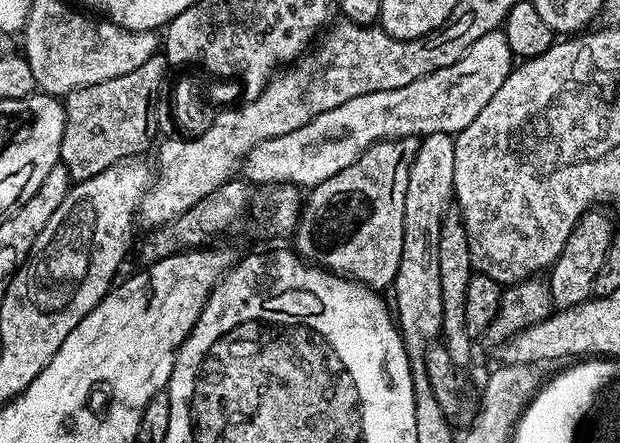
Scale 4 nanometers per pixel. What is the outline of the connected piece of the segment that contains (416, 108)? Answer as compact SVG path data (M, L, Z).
M501 29L492 30L474 42L467 52L448 68L440 68L422 76L414 80L414 84L406 84L406 88L390 88L386 92L370 92L366 96L354 96L354 100L346 104L338 104L338 108L330 112L322 112L322 116L310 120L310 124L294 132L286 132L286 136L278 136L258 144L244 157L243 177L253 184L290 182L294 186L311 188L330 180L330 176L342 172L342 168L350 168L350 164L354 164L354 160L358 160L362 152L370 149L375 142L385 142L395 138L419 140L425 134L455 136L477 119L478 113L486 108L489 101L494 98L494 94L502 88L502 83L511 72L515 60L504 32Z

